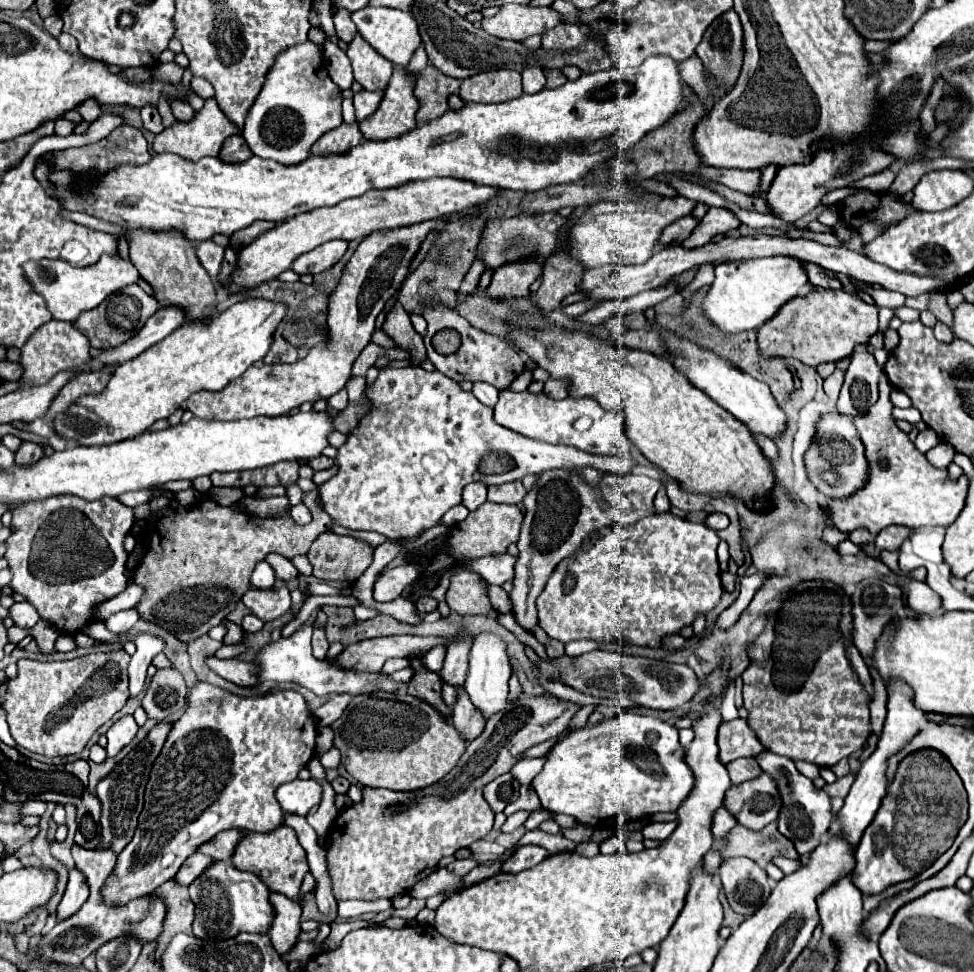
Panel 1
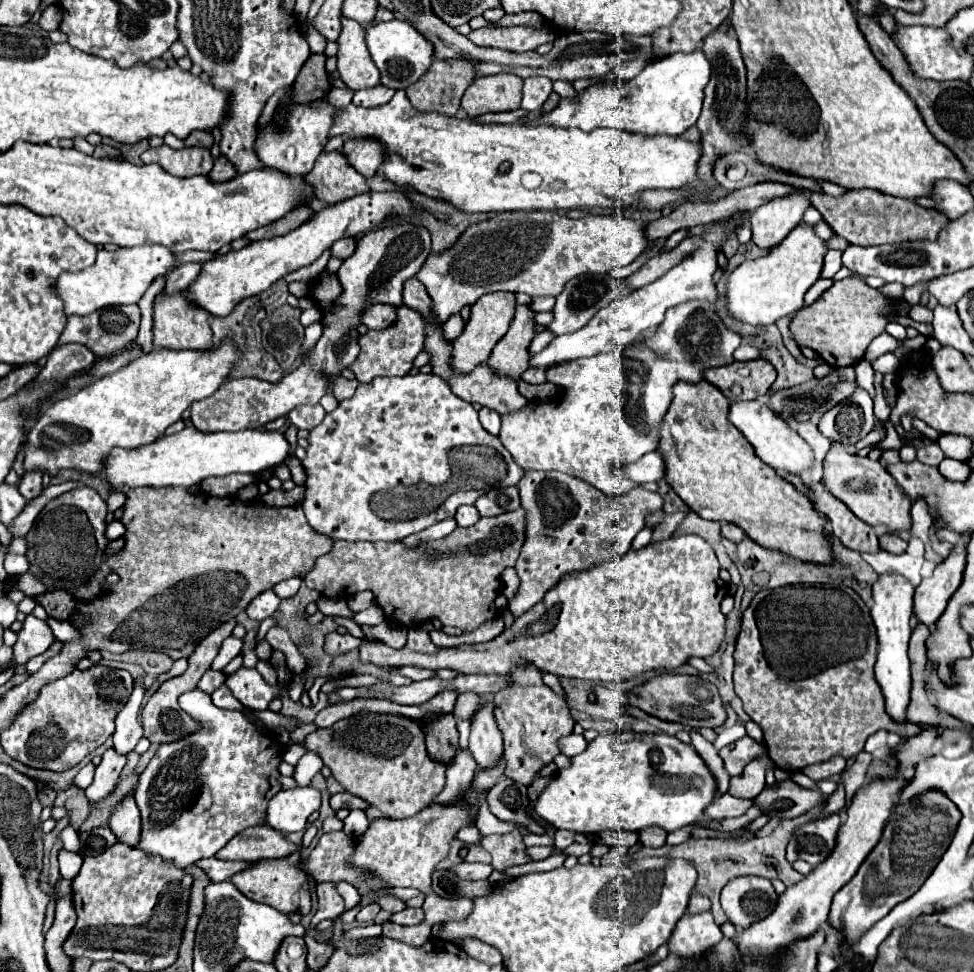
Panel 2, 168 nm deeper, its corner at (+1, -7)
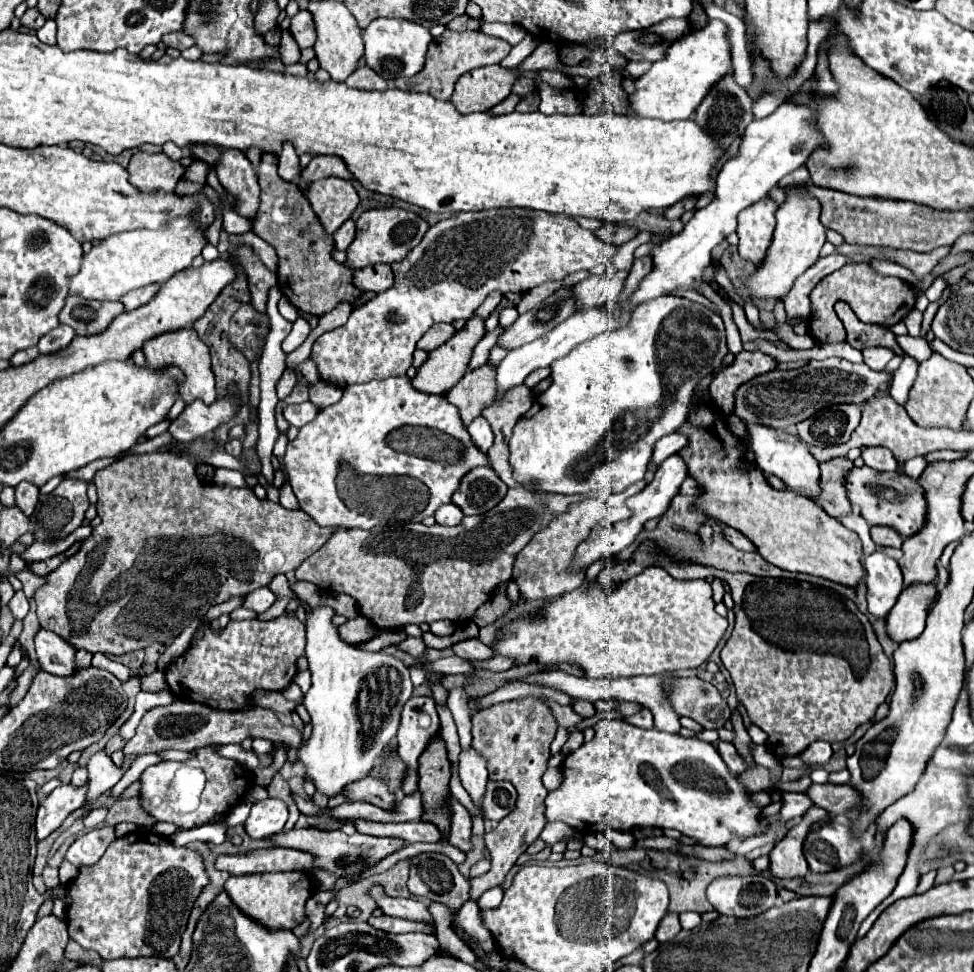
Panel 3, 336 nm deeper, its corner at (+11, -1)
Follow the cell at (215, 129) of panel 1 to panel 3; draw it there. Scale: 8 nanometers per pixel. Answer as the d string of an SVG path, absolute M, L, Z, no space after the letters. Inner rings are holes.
M137 152L131 158L127 172L129 172L131 186L149 194L151 190L173 192L185 168L179 162L169 160L165 154Z

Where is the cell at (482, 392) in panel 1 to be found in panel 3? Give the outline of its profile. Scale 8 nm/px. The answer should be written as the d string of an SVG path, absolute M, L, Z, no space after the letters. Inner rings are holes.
M479 416L479 418L475 418L475 420L469 424L467 430L469 430L469 436L471 436L473 444L475 444L483 454L487 454L489 448L493 446L493 430L491 430L489 422L487 422L483 416Z

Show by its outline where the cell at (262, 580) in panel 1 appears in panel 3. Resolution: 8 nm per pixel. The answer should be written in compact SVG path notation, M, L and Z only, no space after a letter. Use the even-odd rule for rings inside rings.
M261 588L261 590L255 590L253 594L247 594L243 606L255 612L265 612L267 608L273 606L273 602L275 602L275 594L269 588Z

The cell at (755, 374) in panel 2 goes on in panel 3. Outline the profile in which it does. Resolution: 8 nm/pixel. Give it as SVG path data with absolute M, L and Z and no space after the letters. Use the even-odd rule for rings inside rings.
M741 352L735 356L735 362L729 366L729 368L723 368L715 374L709 390L711 390L711 396L713 396L713 402L717 404L717 408L723 412L723 414L731 414L733 412L733 396L735 396L735 390L759 376L759 374L765 374L765 372L771 372L773 368L777 368L777 360L769 354L763 354L763 352Z

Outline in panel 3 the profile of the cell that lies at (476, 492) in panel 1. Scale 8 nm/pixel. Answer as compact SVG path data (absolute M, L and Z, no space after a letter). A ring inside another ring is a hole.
M445 504L445 506L441 506L441 508L437 510L435 520L437 520L437 524L441 524L441 526L457 526L457 524L461 524L461 520L463 520L463 512L461 512L455 504Z

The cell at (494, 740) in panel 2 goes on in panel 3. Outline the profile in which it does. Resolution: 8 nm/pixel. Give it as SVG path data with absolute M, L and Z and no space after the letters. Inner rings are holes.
M473 748L469 750L463 750L461 756L459 756L459 778L461 778L461 784L463 788L469 792L475 808L481 812L481 818L483 816L483 810L481 810L481 798L485 796L485 786L487 786L487 768L485 768L485 760L481 758L481 754L477 754Z

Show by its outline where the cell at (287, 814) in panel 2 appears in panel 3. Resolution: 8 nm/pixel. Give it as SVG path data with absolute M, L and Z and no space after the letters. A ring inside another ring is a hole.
M279 798L259 800L251 806L249 818L243 824L245 834L253 840L265 840L283 830L287 816L287 806Z

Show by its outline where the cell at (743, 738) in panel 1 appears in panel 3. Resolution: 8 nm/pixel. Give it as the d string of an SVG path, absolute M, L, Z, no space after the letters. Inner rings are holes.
M719 742L719 744L717 744L717 750L719 750L721 758L725 760L725 764L729 766L731 772L735 772L735 774L743 774L743 772L749 768L747 762L739 756L737 748L735 748L731 742Z

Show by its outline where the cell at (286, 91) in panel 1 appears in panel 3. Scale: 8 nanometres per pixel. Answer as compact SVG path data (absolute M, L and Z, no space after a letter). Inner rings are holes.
M291 144L283 146L283 152L279 156L279 164L277 166L279 166L279 176L283 180L293 182L299 176L299 172L301 172L301 168L299 168L299 156L295 154L295 150L293 150Z

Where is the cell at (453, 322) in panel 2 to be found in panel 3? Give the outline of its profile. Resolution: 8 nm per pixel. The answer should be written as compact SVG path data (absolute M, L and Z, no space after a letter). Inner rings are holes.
M435 324L433 328L429 328L429 332L417 342L417 348L431 352L435 348L439 348L445 340L449 340L455 334L455 328L451 324Z

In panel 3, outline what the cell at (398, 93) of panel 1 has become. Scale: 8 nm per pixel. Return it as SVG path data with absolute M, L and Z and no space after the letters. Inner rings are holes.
M315 156L307 168L301 170L299 178L297 178L297 188L307 194L309 184L321 180L321 178L329 178L329 176L337 176L337 178L345 178L349 180L349 170L345 168L343 160L337 156Z

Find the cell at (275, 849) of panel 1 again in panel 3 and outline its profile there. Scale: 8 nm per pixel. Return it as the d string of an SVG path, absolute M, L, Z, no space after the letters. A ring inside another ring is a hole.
M279 872L279 874L251 874L251 876L231 876L225 882L225 892L233 904L249 918L257 920L269 930L293 930L305 916L305 902L317 890L311 874L305 872Z

